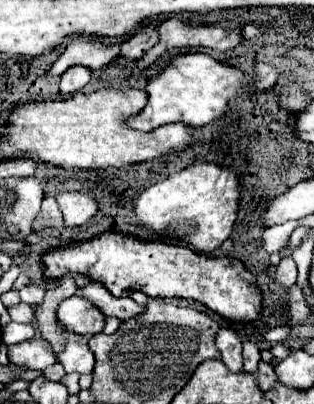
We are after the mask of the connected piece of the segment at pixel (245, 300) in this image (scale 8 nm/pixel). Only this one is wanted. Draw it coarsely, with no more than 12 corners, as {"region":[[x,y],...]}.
{"region":[[105,232],[47,250],[113,296],[191,298],[255,320],[261,292],[239,260]]}

